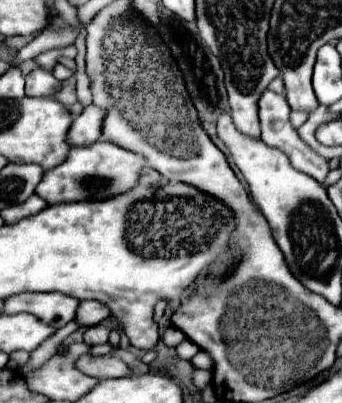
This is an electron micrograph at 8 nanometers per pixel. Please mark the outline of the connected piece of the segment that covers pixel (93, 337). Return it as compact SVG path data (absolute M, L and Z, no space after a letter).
M99 324L99 326L87 328L87 332L83 334L83 342L87 342L87 344L105 344L107 336L109 336L109 330Z

